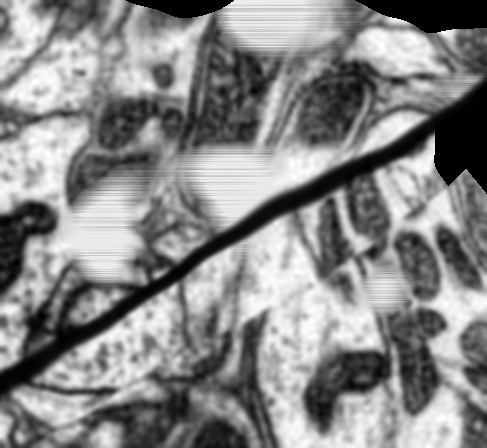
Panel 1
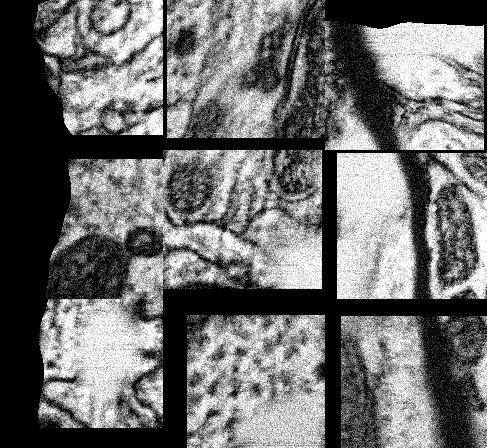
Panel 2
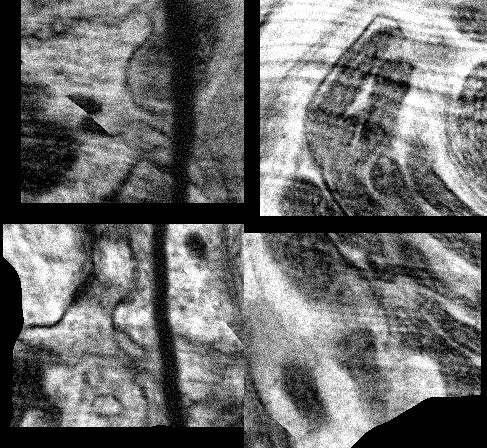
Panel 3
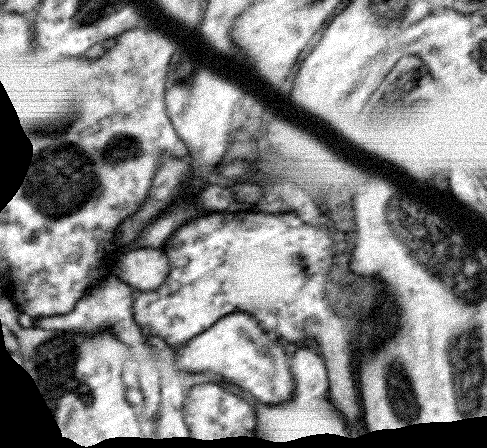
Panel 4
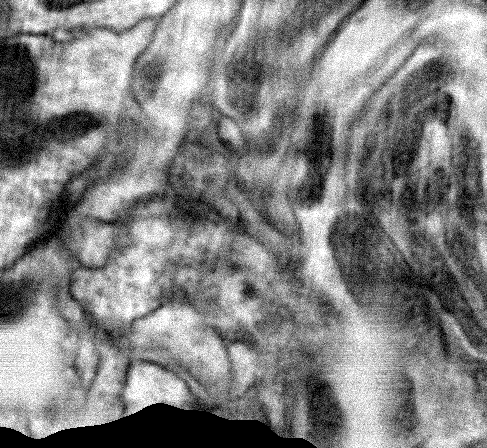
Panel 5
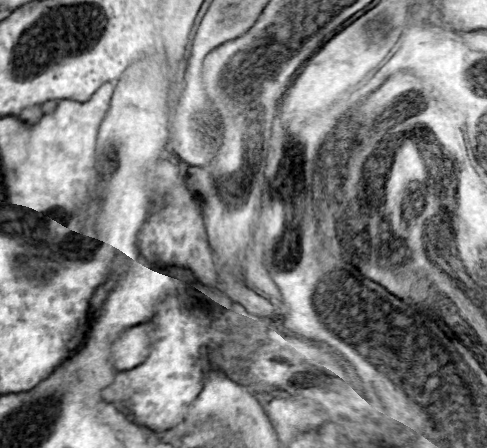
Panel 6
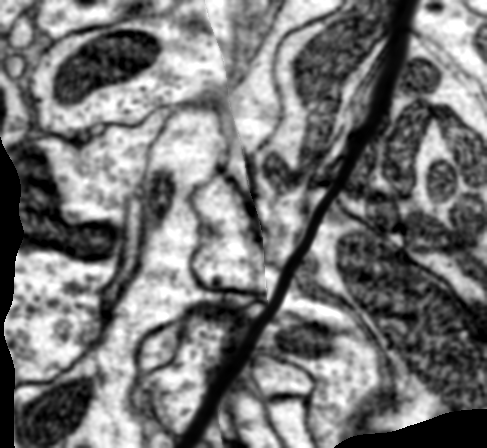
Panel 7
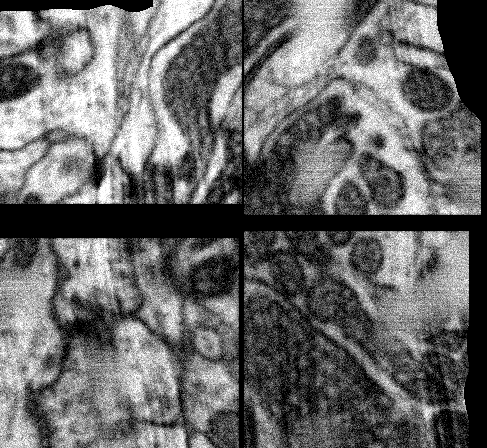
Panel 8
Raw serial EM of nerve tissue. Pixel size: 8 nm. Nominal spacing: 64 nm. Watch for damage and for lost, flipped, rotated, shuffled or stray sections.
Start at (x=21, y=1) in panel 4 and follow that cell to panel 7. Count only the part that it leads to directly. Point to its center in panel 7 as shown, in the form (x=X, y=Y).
(x=15, y=67)

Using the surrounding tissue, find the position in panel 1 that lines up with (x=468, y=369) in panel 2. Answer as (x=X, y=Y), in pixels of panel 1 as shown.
(x=425, y=285)

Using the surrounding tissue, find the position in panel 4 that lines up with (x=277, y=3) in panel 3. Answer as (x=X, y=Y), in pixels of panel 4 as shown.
(x=313, y=41)

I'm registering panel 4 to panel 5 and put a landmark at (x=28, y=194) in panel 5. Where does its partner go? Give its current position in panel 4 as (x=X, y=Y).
(x=79, y=243)

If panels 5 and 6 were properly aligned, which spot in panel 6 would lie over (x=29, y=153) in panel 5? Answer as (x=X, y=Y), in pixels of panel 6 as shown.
(x=55, y=277)

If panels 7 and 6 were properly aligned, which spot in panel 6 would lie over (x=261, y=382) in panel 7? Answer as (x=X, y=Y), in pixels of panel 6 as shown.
(x=278, y=414)

